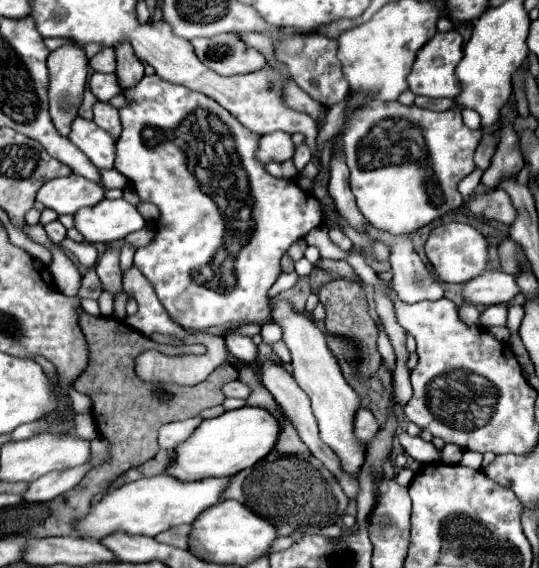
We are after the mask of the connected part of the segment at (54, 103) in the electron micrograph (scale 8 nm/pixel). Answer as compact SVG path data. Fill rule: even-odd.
M64 44L62 48L50 52L48 56L48 70L50 70L50 116L56 130L66 138L70 134L70 126L78 116L78 108L82 104L82 94L86 88L88 76L88 58L80 44Z

